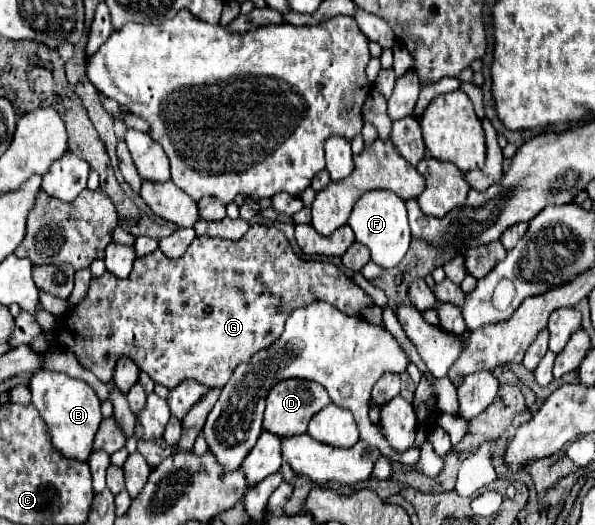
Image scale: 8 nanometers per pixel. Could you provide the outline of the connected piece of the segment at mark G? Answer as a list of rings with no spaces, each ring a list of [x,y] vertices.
[[[253,224],[247,234],[235,242],[209,236],[195,238],[187,252],[177,260],[171,260],[161,250],[155,250],[137,258],[129,278],[125,280],[105,272],[91,280],[85,300],[55,324],[55,334],[63,346],[75,352],[79,364],[89,368],[105,384],[113,376],[115,362],[121,356],[129,356],[155,382],[167,388],[175,388],[179,382],[189,378],[207,388],[223,388],[235,372],[235,366],[247,362],[247,358],[265,350],[279,338],[291,310],[309,306],[317,300],[329,302],[345,314],[357,314],[357,318],[363,318],[363,308],[375,306],[371,296],[367,296],[337,266],[329,262],[301,260],[277,228]]]

